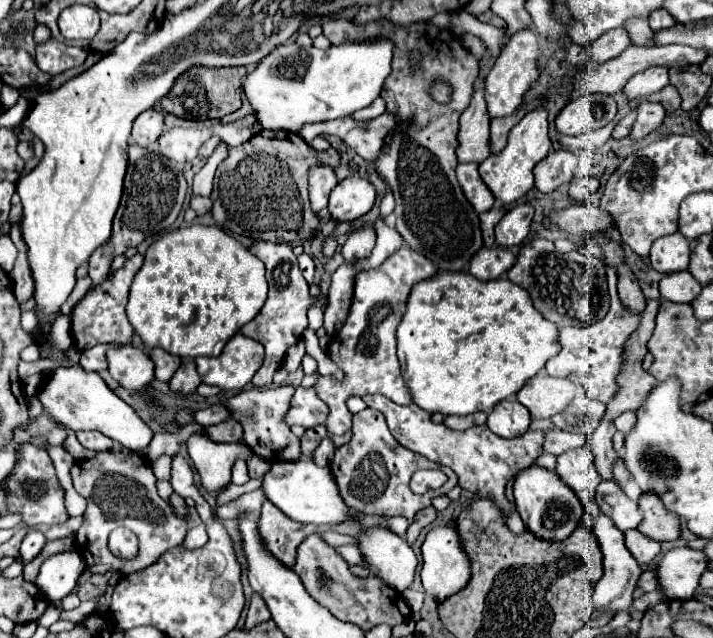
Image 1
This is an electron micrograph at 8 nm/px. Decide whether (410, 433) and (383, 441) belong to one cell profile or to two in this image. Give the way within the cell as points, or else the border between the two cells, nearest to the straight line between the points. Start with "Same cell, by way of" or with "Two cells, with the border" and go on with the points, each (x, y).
Two cells, with the border (372, 408), (383, 413), (393, 437), (398, 439), (398, 442), (403, 447), (424, 455), (432, 462), (451, 467), (457, 474), (458, 484)

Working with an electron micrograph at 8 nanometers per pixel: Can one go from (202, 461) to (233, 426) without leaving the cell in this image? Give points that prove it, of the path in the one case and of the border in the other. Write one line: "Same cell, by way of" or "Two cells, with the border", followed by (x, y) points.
Two cells, with the border (204, 433), (205, 435), (208, 435), (208, 438), (211, 438), (213, 441), (216, 441), (217, 443), (235, 444), (242, 442)

